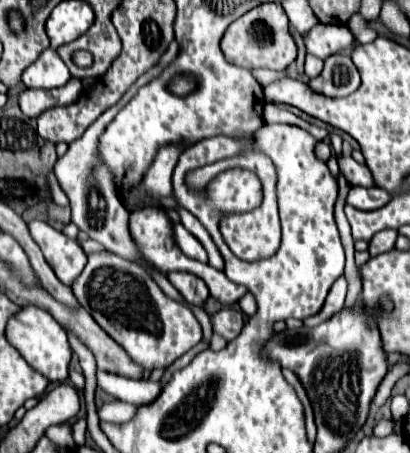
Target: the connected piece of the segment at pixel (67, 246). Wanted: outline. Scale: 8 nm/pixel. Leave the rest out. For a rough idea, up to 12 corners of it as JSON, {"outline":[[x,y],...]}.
{"outline":[[46,221],[28,223],[32,239],[64,285],[86,265],[78,241]]}

